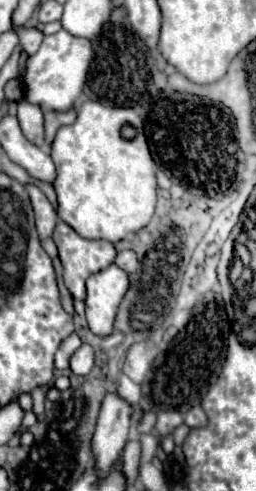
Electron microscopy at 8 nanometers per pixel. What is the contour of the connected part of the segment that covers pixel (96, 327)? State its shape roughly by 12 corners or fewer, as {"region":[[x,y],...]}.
{"region":[[117,265],[87,279],[91,333],[109,335],[129,287]]}

